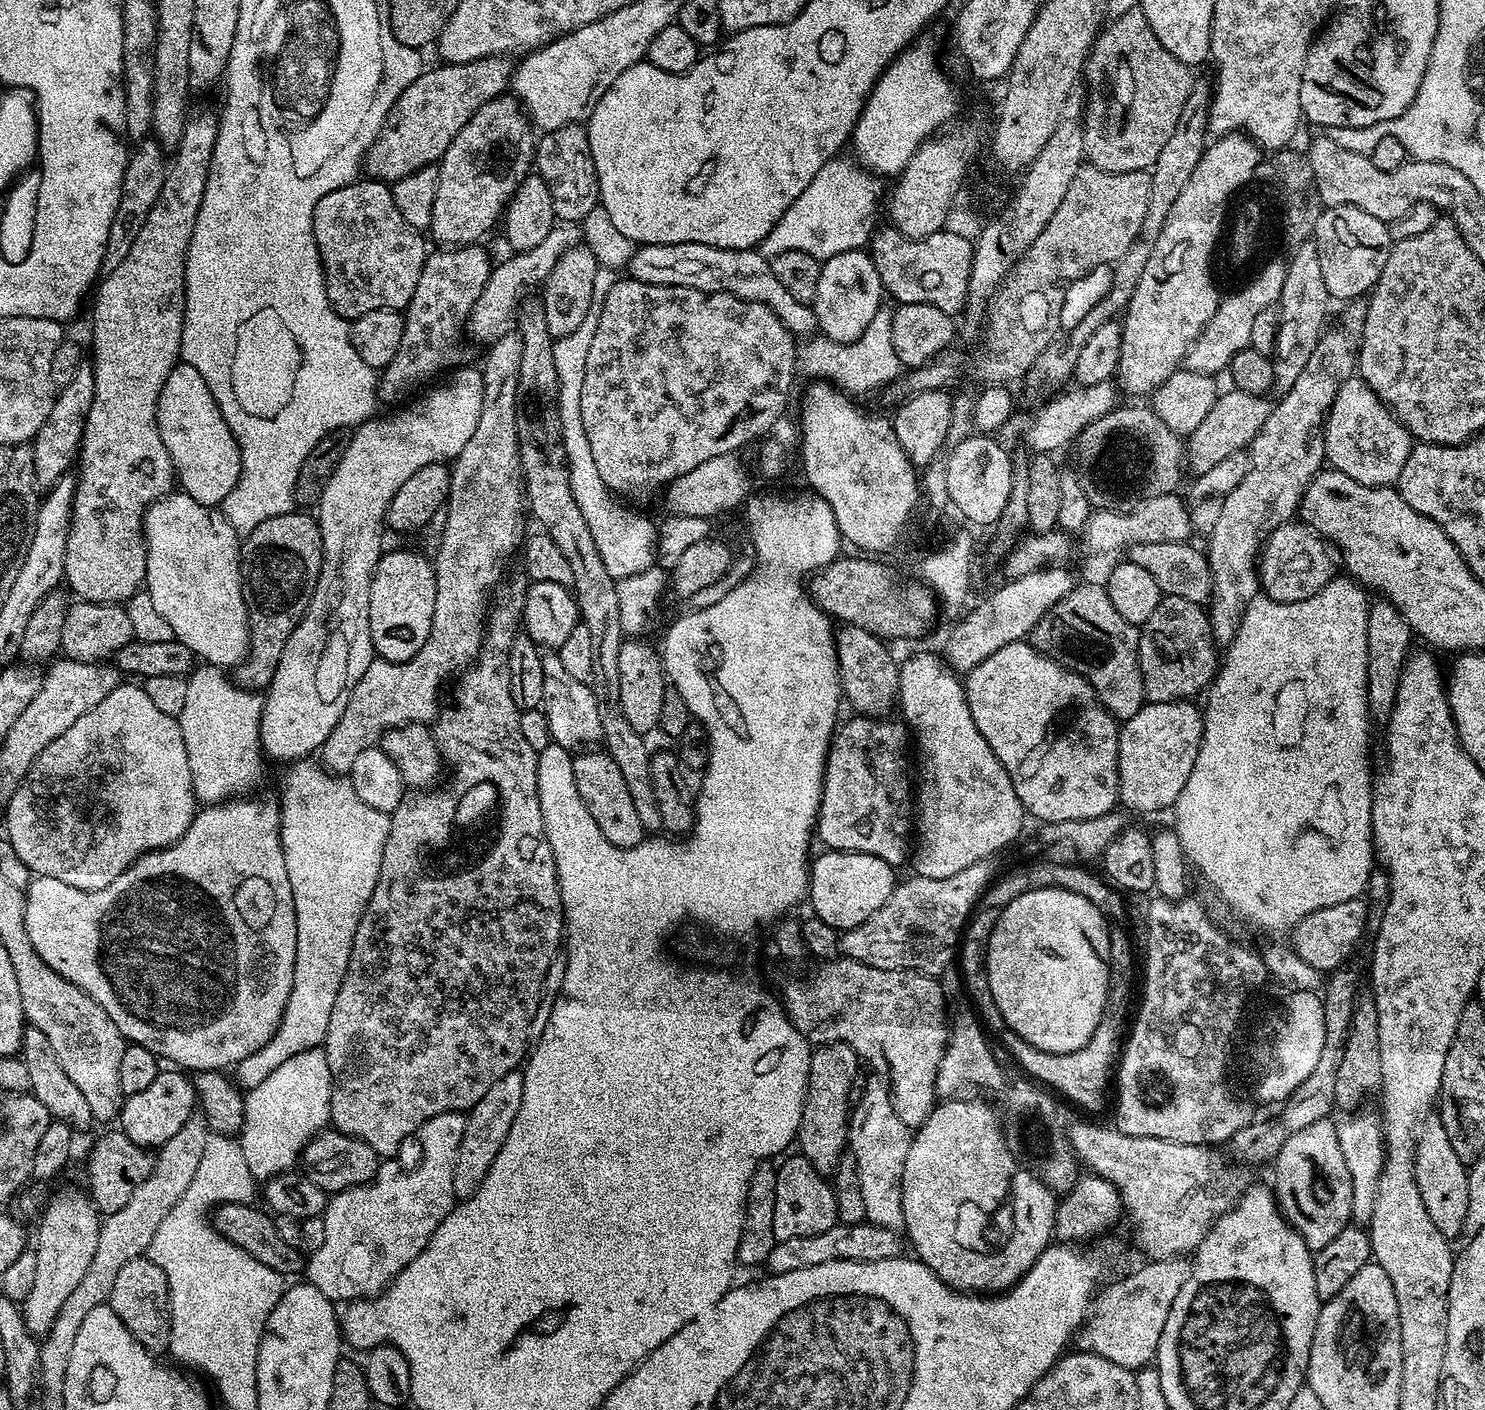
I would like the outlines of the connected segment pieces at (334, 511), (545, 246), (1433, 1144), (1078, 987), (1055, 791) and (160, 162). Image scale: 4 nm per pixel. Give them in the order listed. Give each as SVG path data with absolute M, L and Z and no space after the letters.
M461 366L455 369L449 375L452 377L449 378L448 384L434 389L433 392L426 393L421 400L413 399L411 403L404 406L409 406L409 408L401 407L396 410L401 410L401 412L396 412L393 416L377 415L373 419L365 420L351 433L346 450L342 454L342 462L338 462L338 470L334 470L330 482L326 482L326 490L322 490L322 498L318 505L318 523L322 534L322 566L318 574L318 582L314 586L314 594L306 606L304 617L298 622L298 626L294 626L290 638L286 638L286 646L282 646L282 658L278 658L278 670L274 670L274 678L263 693L264 709L260 715L260 746L265 757L277 756L280 760L288 760L287 762L299 762L311 757L313 755L311 752L319 753L323 749L326 738L330 738L330 730L334 730L334 726L338 726L338 718L342 718L342 710L346 710L346 702L350 702L350 694L354 690L354 686L358 686L362 674L366 674L366 666L370 666L370 662L374 658L374 649L370 638L370 582L376 573L376 563L379 562L382 555L380 539L383 538L384 532L386 533L385 516L387 508L390 506L394 494L398 492L398 488L413 477L422 466L428 466L431 463L451 462L455 460L458 454L462 454L462 446L466 446L466 442L470 442L470 437L474 435L474 430L478 426L478 417L482 415L482 371L479 367L468 367Z
M553 226L550 234L546 234L546 238L539 246L534 246L534 250L517 252L509 255L509 260L497 263L474 310L468 316L467 327L470 329L470 334L472 332L482 346L491 344L499 336L505 336L517 319L518 305L525 299L524 288L539 289L554 270L554 262L558 262L558 258L567 248L573 248L575 244L581 243L581 240L582 232L579 227Z
M1428 1118L1424 1121L1420 1133L1416 1136L1416 1161L1414 1162L1418 1190L1426 1206L1426 1214L1436 1220L1438 1230L1443 1236L1455 1238L1463 1233L1463 1223L1469 1205L1467 1194L1469 1169L1454 1154L1450 1141L1446 1139L1446 1130L1439 1119Z
M1061 888L1030 890L999 909L988 946L990 993L1002 1014L1007 1031L1018 1034L1030 1046L1050 1054L1070 1054L1082 1050L1098 1030L1106 1006L1109 929L1106 917L1082 894Z
M1015 640L978 662L962 683L978 734L990 742L990 750L1010 774L1014 794L1018 794L1021 809L1029 817L1037 816L1044 824L1057 824L1098 818L1117 807L1120 724L1100 705L1086 678L1044 656L1031 643Z
M144 138L139 141L137 148L133 147L128 153L128 164L124 167L122 178L122 190L118 198L118 210L114 210L114 222L110 222L110 238L104 251L105 273L114 270L122 258L134 246L134 238L142 231L142 225L146 222L146 214L158 202L158 194L162 191L162 182L168 173L168 160L166 149L155 138Z

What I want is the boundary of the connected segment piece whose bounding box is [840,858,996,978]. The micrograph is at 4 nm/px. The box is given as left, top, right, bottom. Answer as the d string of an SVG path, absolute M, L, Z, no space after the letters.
M993 859L979 860L971 866L966 866L965 869L958 871L957 874L952 874L948 878L922 878L918 875L910 876L910 879L904 881L904 879L896 886L892 891L890 898L887 899L887 902L883 904L882 910L878 910L867 919L866 923L854 928L845 929L841 933L840 938L840 949L841 953L850 960L862 962L866 966L873 966L875 969L882 970L896 970L896 969L906 969L912 972L926 973L927 976L941 977L942 972L946 971L948 966L955 961L955 958L958 954L959 945L961 943L961 937L963 931L971 914L975 911L975 908L979 905L979 902L983 899L984 893L986 893L987 888L996 878L995 861Z

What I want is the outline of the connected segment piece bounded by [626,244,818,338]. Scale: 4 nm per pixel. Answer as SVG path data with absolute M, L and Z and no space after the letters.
M642 244L633 251L626 272L631 279L647 284L686 286L703 292L729 292L743 300L762 302L800 338L815 333L818 328L815 311L794 299L778 283L778 278L774 278L771 263L751 248L730 250L705 244Z

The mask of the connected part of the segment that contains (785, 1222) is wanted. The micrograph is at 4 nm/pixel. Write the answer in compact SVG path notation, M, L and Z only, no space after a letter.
M792 1155L784 1158L789 1160L781 1159L776 1170L776 1189L774 1190L774 1238L776 1241L822 1234L838 1222L831 1183L805 1156Z

